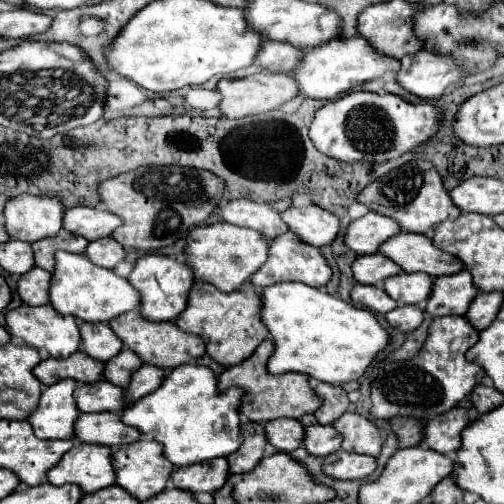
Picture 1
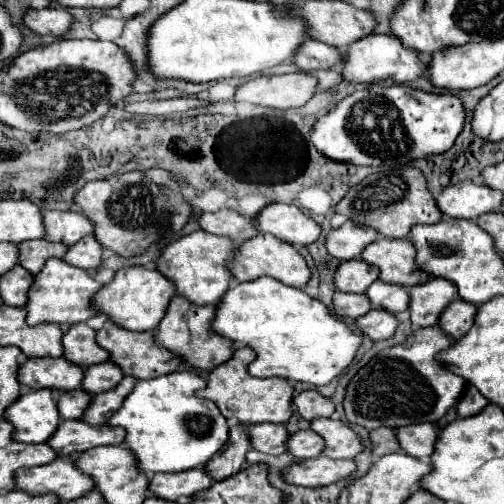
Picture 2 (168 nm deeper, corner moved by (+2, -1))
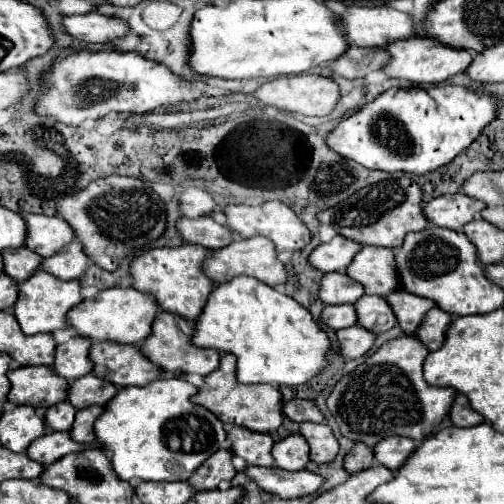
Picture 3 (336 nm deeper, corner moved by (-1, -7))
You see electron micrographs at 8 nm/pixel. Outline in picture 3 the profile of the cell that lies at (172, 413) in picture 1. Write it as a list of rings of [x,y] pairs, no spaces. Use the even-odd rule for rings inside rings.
[[[173,377],[173,379],[155,379],[143,387],[121,387],[117,395],[103,407],[103,413],[95,421],[95,437],[103,451],[109,453],[111,465],[119,479],[129,483],[139,481],[187,481],[191,473],[209,459],[215,451],[225,447],[227,435],[223,423],[207,409],[197,409],[191,397],[197,393],[197,387],[191,383]]]

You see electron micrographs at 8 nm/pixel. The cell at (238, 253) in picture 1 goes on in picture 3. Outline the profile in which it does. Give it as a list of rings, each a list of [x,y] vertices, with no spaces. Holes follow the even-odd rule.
[[[185,243],[179,247],[147,249],[141,255],[137,255],[129,265],[131,287],[153,295],[157,305],[163,311],[169,311],[183,319],[193,321],[195,315],[199,315],[199,311],[203,311],[203,303],[207,301],[207,295],[215,287],[215,283],[211,283],[211,279],[207,279],[199,267],[199,263],[203,263],[207,253],[209,253],[207,249],[195,247],[191,243]]]

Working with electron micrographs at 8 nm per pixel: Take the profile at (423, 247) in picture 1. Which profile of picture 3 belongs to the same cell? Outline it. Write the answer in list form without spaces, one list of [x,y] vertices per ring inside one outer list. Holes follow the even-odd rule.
[[[363,247],[347,267],[347,275],[361,283],[367,295],[389,295],[399,289],[395,277],[395,253],[385,247]]]

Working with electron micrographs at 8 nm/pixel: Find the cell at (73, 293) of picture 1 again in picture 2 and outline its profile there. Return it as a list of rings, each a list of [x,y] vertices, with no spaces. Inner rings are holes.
[[[48,259],[44,269],[34,277],[32,289],[28,293],[28,325],[40,325],[40,323],[60,323],[60,325],[74,325],[80,321],[88,321],[90,317],[102,315],[94,307],[94,295],[102,289],[102,283],[98,283],[92,273],[78,269],[74,265],[68,265],[64,259]]]

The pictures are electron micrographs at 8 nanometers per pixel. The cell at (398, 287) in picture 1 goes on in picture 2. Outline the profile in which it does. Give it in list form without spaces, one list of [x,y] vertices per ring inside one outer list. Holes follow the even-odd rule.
[[[382,279],[374,281],[368,287],[366,295],[370,297],[372,307],[382,307],[382,309],[388,309],[390,313],[406,311],[408,303],[410,303],[408,287],[396,285],[396,283],[388,283],[388,281],[382,281]]]

